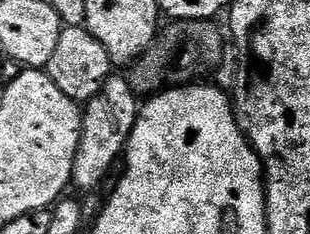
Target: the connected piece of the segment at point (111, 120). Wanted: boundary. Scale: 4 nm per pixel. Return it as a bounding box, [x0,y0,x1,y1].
[71,73,141,191]

